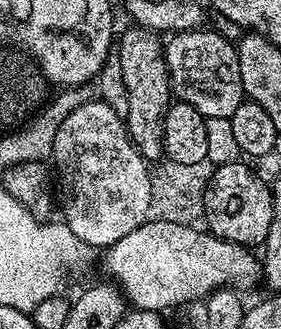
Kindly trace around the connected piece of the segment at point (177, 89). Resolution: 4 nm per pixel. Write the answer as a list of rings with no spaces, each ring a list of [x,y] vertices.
[[[178,31],[164,43],[164,60],[172,94],[186,105],[194,105],[205,119],[231,119],[234,109],[246,101],[242,89],[242,73],[238,69],[236,43],[216,31]]]

